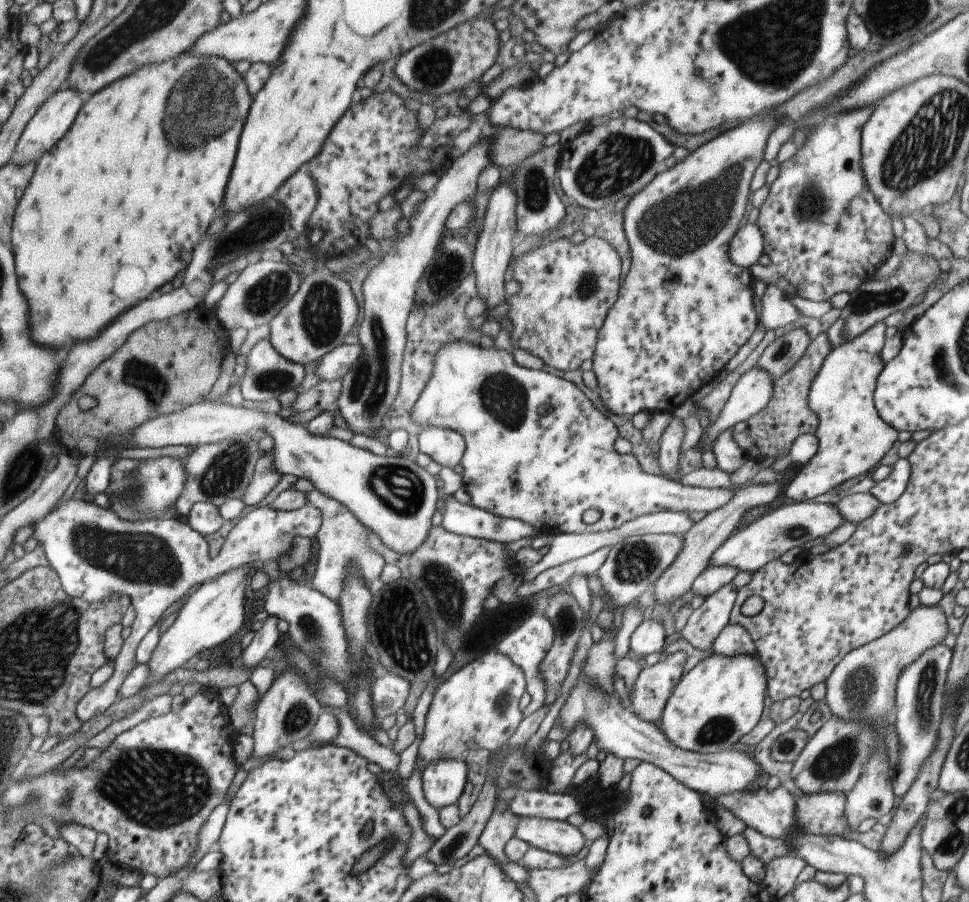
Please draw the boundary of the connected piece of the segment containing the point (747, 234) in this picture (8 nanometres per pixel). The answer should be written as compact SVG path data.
M747 223L736 231L728 247L730 260L739 267L750 269L763 254L764 235L756 224Z

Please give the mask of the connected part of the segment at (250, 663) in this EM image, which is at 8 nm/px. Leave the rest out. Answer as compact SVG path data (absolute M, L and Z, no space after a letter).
M268 615L263 621L263 626L259 631L255 631L255 636L250 645L242 650L240 665L245 669L260 666L259 662L275 650L279 642L280 632L278 631L278 619Z

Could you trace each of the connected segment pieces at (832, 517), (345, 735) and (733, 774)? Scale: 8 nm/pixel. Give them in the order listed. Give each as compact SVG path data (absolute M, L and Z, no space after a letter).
M806 501L786 503L785 506L776 508L770 514L745 526L743 530L734 531L711 556L709 565L733 566L739 571L756 572L770 561L779 559L791 548L800 548L806 542L825 538L830 532L840 528L844 522L844 517L832 503Z
M326 707L324 710L334 714L338 721L338 734L333 738L334 745L353 750L362 755L368 763L379 764L384 771L395 771L398 779L400 755L397 752L381 745L370 734L359 729L348 708Z
M580 674L577 686L559 711L558 719L568 734L578 723L587 724L593 730L593 738L598 742L600 751L624 760L631 758L655 764L688 788L713 798L736 791L748 791L748 784L752 784L764 772L754 756L734 748L712 754L678 748L660 732L658 724L642 720L635 712L622 708L620 702L616 694L603 693Z

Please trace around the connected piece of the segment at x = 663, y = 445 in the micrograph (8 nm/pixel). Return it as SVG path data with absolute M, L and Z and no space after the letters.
M673 416L666 427L659 442L657 459L661 472L666 476L676 476L680 470L678 456L681 453L681 444L684 438L684 427L680 419Z

